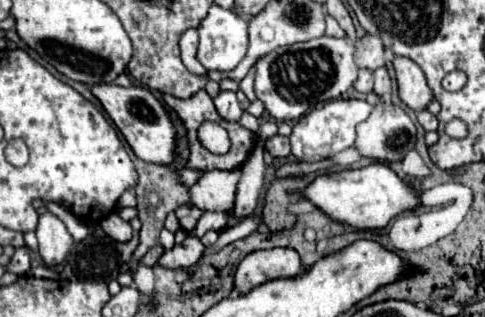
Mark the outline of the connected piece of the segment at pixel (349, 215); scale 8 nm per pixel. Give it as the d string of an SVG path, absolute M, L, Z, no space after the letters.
M381 162L359 170L321 174L301 190L301 196L315 208L325 212L331 220L349 224L359 230L379 230L401 212L413 210L419 200L419 194L413 192L405 182L401 182L401 178L387 164Z

